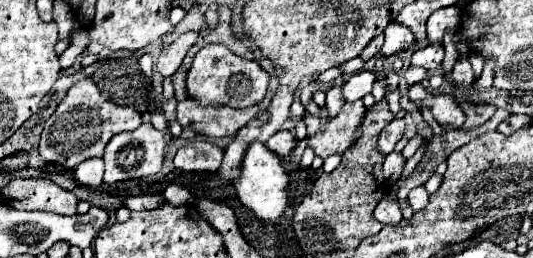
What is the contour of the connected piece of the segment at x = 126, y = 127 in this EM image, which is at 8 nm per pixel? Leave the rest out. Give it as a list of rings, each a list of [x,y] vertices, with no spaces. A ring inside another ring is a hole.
[[[86,77],[72,85],[72,89],[68,89],[64,101],[60,101],[60,105],[56,107],[56,113],[52,113],[52,117],[48,117],[48,121],[44,123],[38,153],[48,163],[58,163],[66,169],[76,169],[76,165],[80,161],[86,161],[88,157],[102,157],[104,147],[116,133],[134,131],[140,127],[140,123],[140,113],[130,107],[118,107],[106,101],[94,81]]]

